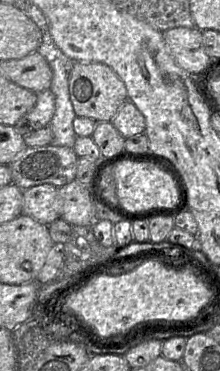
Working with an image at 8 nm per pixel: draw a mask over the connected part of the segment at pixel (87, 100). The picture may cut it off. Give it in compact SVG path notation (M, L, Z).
M74 62L68 79L70 100L77 117L87 117L96 122L111 122L120 107L128 101L123 81L107 65L98 62Z

